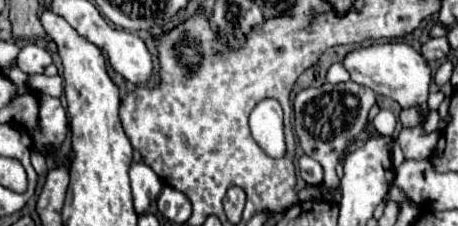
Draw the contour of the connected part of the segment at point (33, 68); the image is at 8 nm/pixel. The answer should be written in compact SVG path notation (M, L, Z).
M27 43L21 47L19 55L17 55L17 67L27 73L27 75L35 75L35 73L43 73L43 69L51 65L51 55L45 51L45 47L39 47L35 43Z

